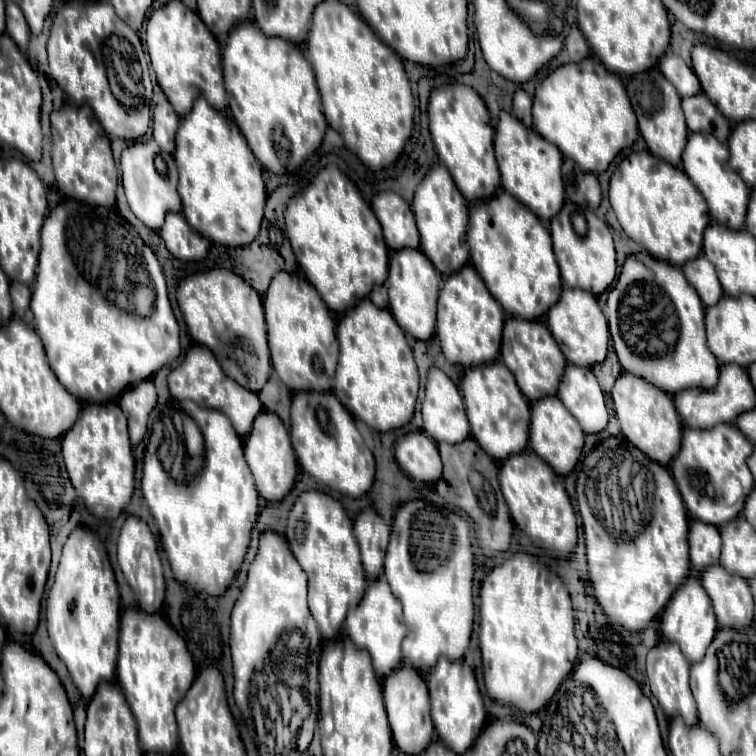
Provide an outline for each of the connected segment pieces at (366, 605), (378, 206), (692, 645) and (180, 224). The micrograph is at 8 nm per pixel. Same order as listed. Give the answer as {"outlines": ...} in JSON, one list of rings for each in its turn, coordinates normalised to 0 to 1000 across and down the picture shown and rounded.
{"outlines":[[[[493,766],[485,771],[480,792],[472,798],[472,803],[462,806],[462,813],[456,821],[456,837],[475,858],[488,861],[496,890],[501,896],[509,896],[530,877],[530,848],[536,843],[536,829],[530,824],[530,795],[520,787],[512,769]]],[[[507,253],[493,261],[493,279],[507,300],[509,321],[517,329],[554,327],[554,306],[544,271],[522,253]]],[[[911,763],[896,782],[893,787],[885,792],[882,803],[877,806],[874,813],[874,840],[880,845],[890,845],[903,866],[911,874],[927,874],[938,851],[943,848],[943,840],[948,835],[948,819],[946,819],[946,808],[940,800],[940,792],[935,787],[935,782],[930,779],[927,769],[922,763]]],[[[224,279],[218,284],[218,295],[213,300],[213,313],[234,343],[242,345],[266,345],[274,340],[279,319],[271,316],[266,308],[255,306],[239,282]]]]}

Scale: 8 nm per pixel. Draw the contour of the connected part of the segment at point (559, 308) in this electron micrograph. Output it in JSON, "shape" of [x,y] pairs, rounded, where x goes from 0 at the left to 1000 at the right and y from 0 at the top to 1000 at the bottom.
{"shape":[[[745,380],[742,396],[724,414],[724,430],[753,480],[763,480],[769,485],[782,485],[784,480],[795,480],[800,475],[808,443],[806,443],[803,422],[795,414],[795,406],[784,388]]]}

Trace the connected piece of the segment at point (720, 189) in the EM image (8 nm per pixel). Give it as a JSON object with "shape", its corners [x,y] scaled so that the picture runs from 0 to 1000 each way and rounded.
{"shape":[[[914,176],[903,200],[903,226],[922,242],[922,250],[933,258],[938,279],[948,295],[964,295],[964,300],[983,300],[985,279],[991,269],[991,250],[983,237],[964,221],[964,197],[946,179]]]}

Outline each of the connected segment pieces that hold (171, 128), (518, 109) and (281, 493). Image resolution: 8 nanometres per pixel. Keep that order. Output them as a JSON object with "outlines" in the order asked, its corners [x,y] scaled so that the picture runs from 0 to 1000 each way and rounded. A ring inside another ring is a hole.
{"outlines":[[[[224,134],[208,136],[208,142],[202,144],[202,184],[221,202],[229,202],[234,165],[237,165],[237,152],[226,142],[226,136]]],[[[684,118],[679,128],[679,152],[684,152],[697,168],[702,165],[702,142],[705,142],[702,126],[694,118]]],[[[345,544],[337,552],[335,565],[332,565],[329,575],[324,578],[324,607],[337,631],[340,649],[351,663],[364,665],[364,663],[372,663],[382,652],[382,647],[388,644],[388,636],[390,636],[390,626],[393,626],[393,604],[385,591],[382,570],[377,567],[377,562],[372,560],[372,554],[364,546]]]]}

